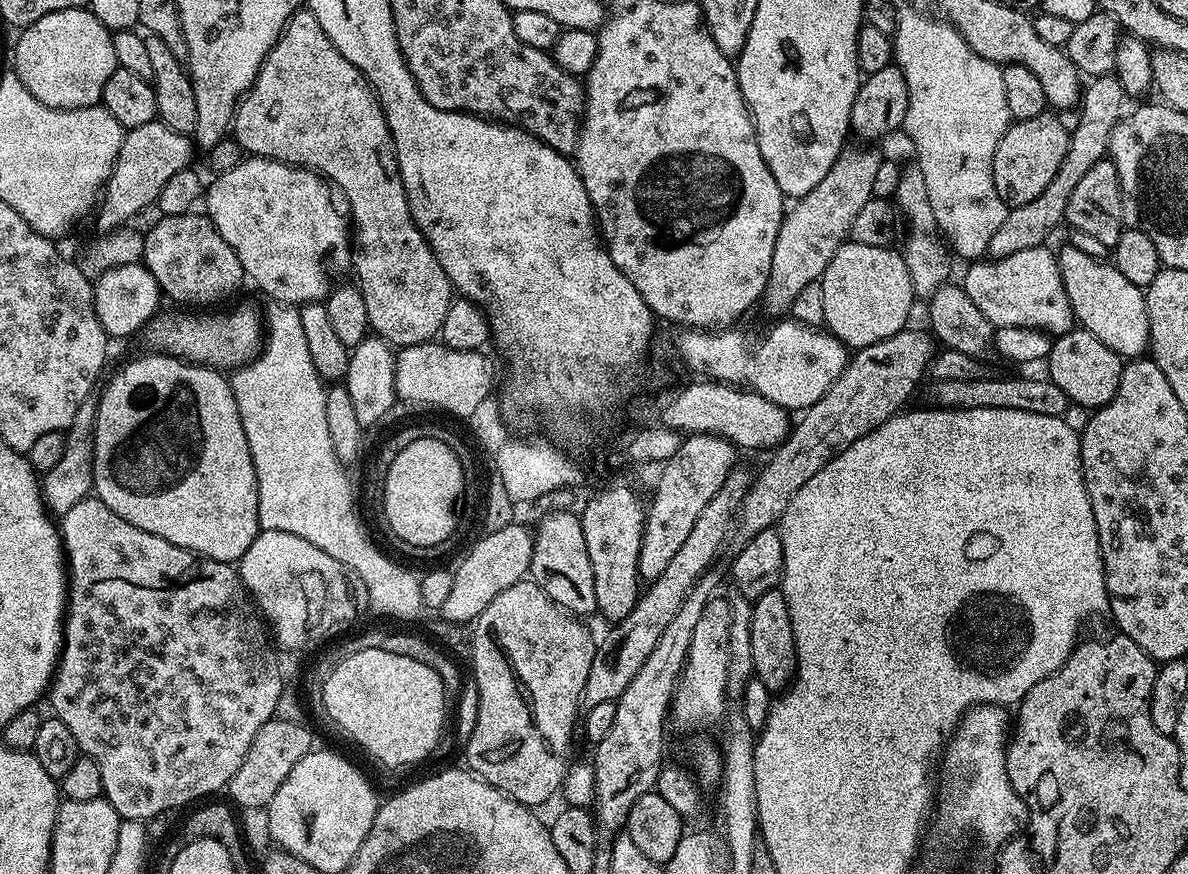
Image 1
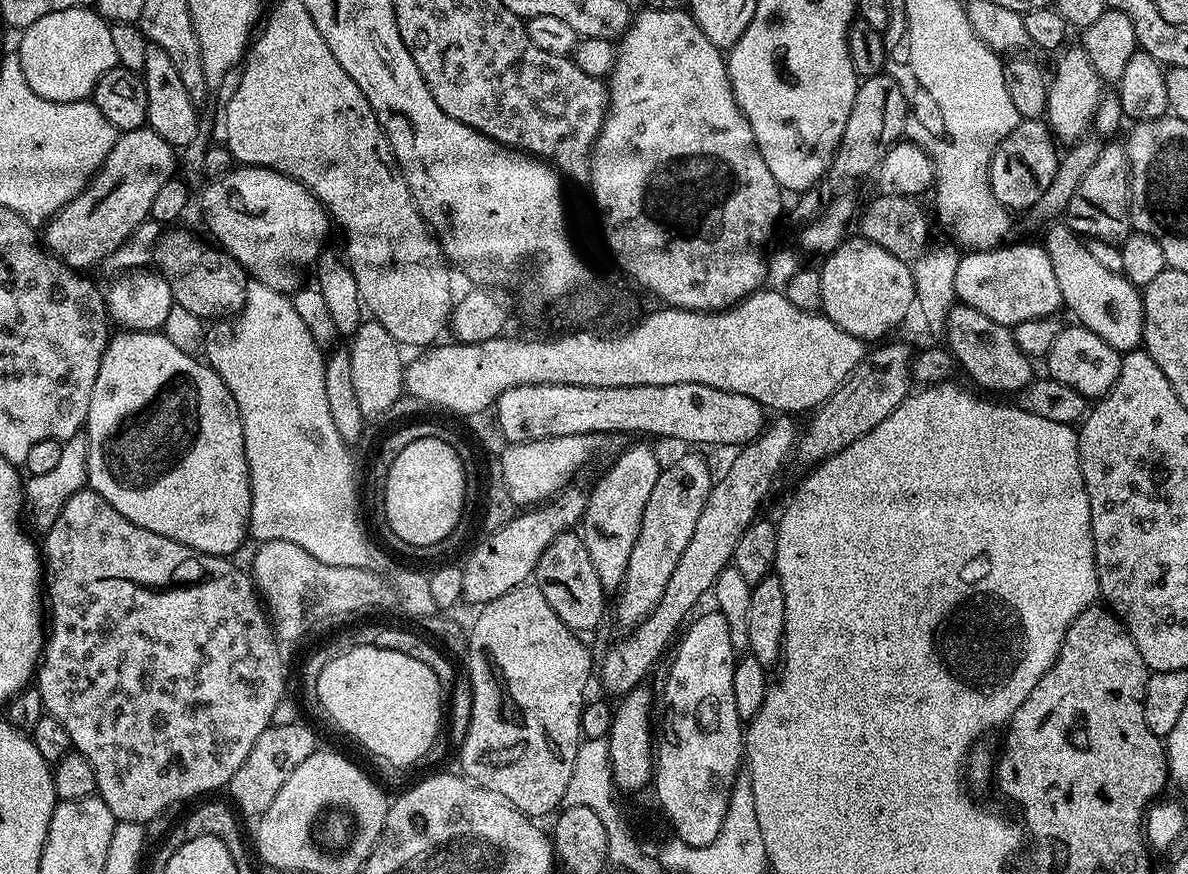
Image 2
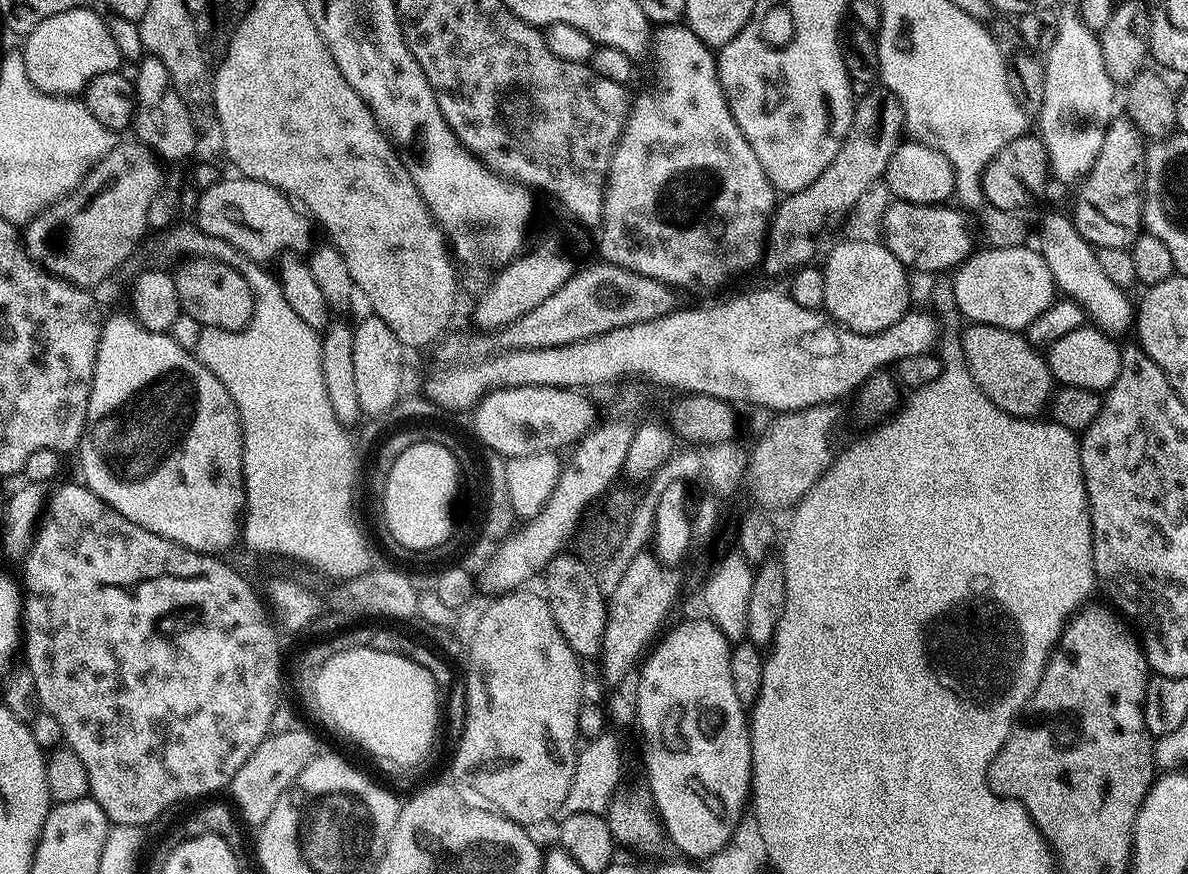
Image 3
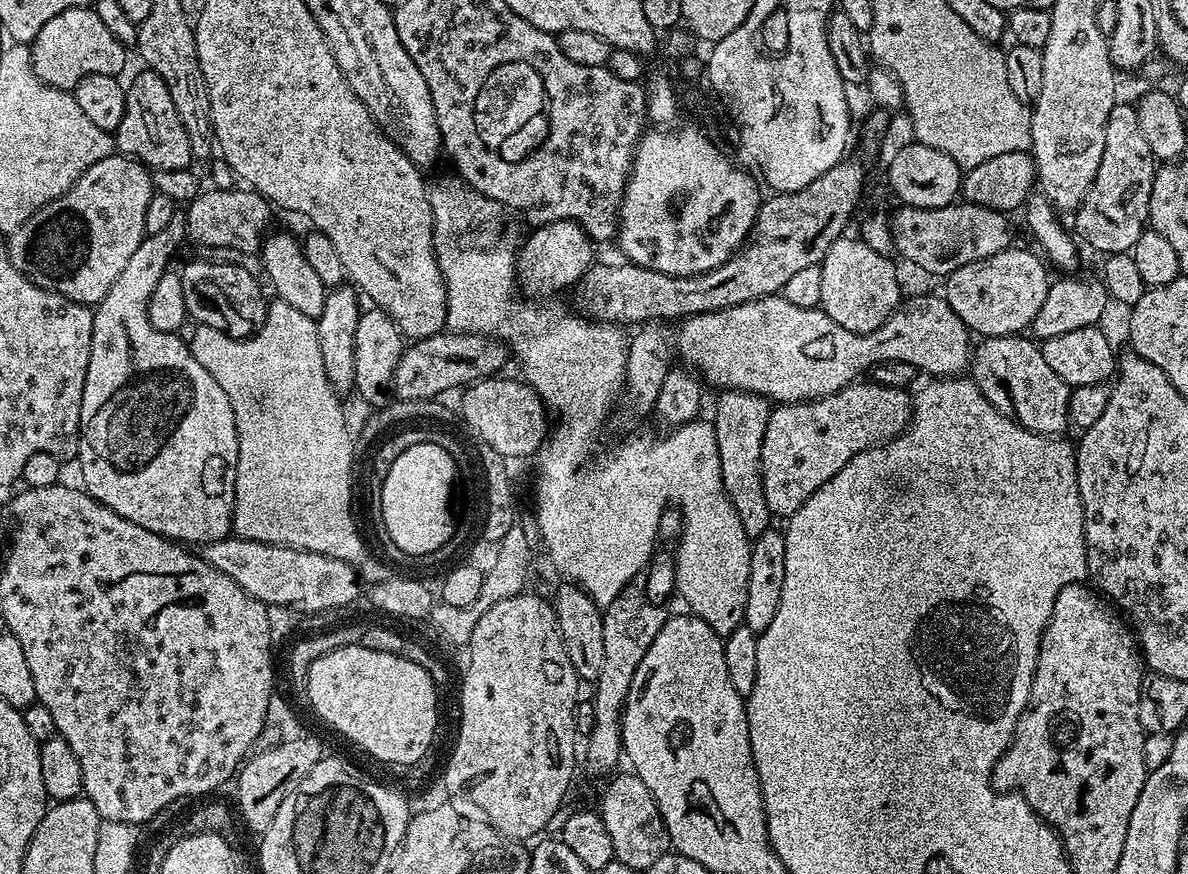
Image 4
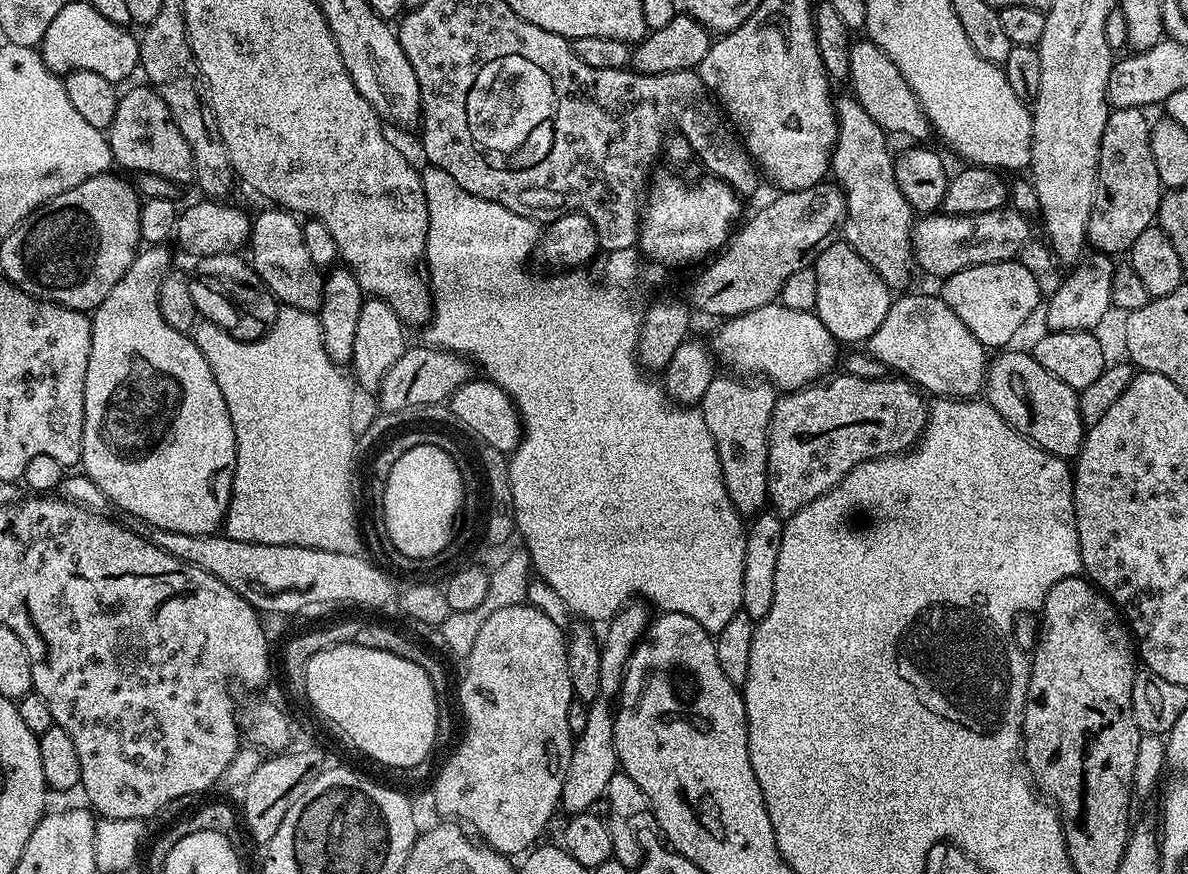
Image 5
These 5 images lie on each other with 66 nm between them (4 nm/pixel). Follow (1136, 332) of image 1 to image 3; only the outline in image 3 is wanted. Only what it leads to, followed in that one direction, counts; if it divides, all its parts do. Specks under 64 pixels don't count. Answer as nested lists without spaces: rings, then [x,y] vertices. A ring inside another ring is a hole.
[[[1050,212],[1043,216],[1038,230],[1036,242],[1040,256],[1050,267],[1052,280],[1057,289],[1071,300],[1077,301],[1087,317],[1094,318],[1093,323],[1109,334],[1117,334],[1133,325],[1135,319],[1134,304],[1127,296],[1127,291],[1115,286],[1114,282],[1102,272],[1098,265],[1095,248],[1090,245],[1074,226],[1071,217],[1058,212]]]

